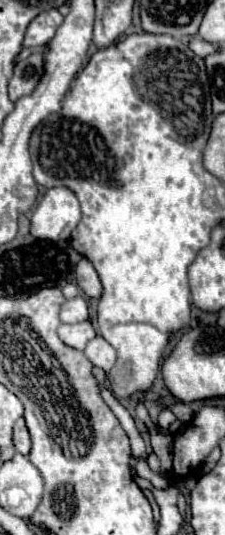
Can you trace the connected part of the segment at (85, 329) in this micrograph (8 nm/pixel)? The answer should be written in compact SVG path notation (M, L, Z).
M89 321L59 327L59 339L73 349L83 349L93 337L95 337L95 329L91 327Z

